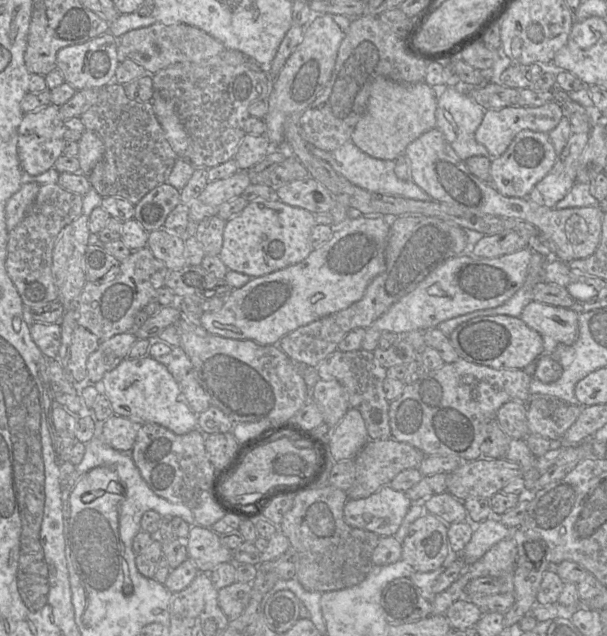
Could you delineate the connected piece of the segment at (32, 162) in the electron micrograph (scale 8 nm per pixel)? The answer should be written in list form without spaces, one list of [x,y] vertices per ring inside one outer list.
[[[49,104],[35,111],[23,114],[18,127],[17,153],[20,166],[30,175],[39,175],[54,167],[56,160],[63,154],[64,121],[59,107]]]

